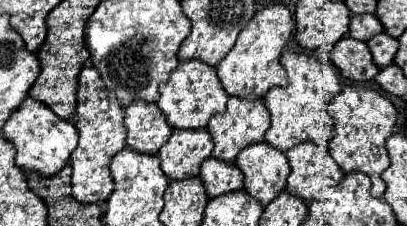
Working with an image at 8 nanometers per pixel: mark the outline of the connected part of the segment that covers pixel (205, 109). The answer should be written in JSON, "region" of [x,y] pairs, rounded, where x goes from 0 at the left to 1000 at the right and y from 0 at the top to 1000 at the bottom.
{"region":[[[462,261],[442,270],[437,296],[423,314],[413,358],[393,385],[393,438],[388,473],[408,509],[413,544],[432,571],[491,571],[511,553],[511,527],[526,500],[550,491],[560,447],[560,412],[545,385],[545,358],[531,323],[531,296],[496,279],[491,261]]]}

